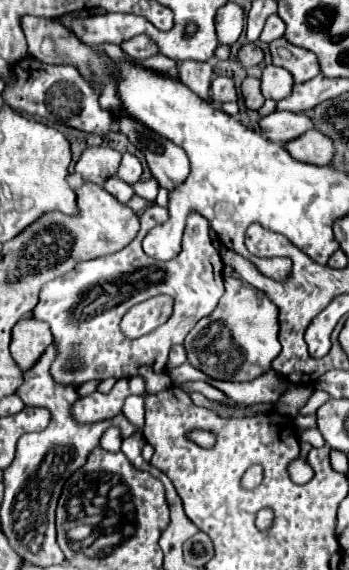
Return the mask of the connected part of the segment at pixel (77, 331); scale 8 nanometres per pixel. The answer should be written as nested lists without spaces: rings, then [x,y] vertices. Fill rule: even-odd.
[[[152,204],[140,214],[138,236],[120,252],[106,258],[80,262],[72,272],[48,282],[40,292],[40,302],[32,310],[32,318],[46,322],[54,334],[54,342],[60,346],[58,354],[58,380],[68,384],[84,384],[94,378],[132,378],[142,376],[146,390],[156,394],[172,386],[166,374],[168,352],[174,344],[182,344],[186,334],[196,326],[200,318],[210,314],[220,296],[224,294],[222,258],[212,246],[208,236],[208,222],[192,214],[186,224],[182,252],[170,260],[160,262],[144,254],[142,240],[158,224],[168,220],[168,208]],[[116,266],[116,270],[112,270]],[[156,294],[168,294],[174,300],[172,316],[144,338],[130,340],[120,332],[122,316],[138,302]],[[70,358],[80,360],[80,368],[66,370],[64,364]]]

